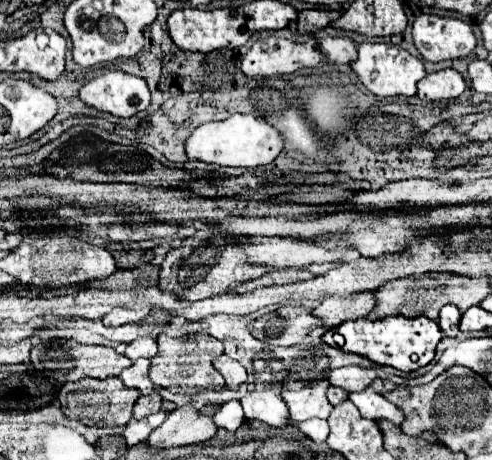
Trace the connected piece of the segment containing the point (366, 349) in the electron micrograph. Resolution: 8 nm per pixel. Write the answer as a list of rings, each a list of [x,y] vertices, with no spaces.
[[[386,316],[380,320],[358,318],[358,320],[342,322],[340,326],[336,326],[336,332],[340,332],[346,340],[346,344],[344,344],[346,352],[362,354],[376,364],[392,366],[402,372],[412,372],[412,370],[426,366],[434,358],[436,344],[442,338],[440,326],[426,316],[418,316],[418,318]]]

